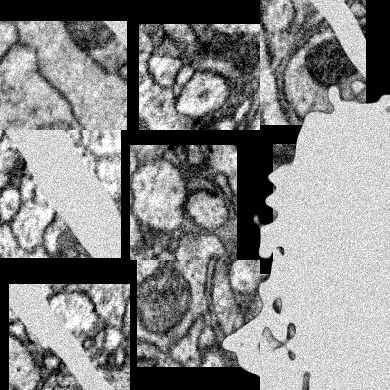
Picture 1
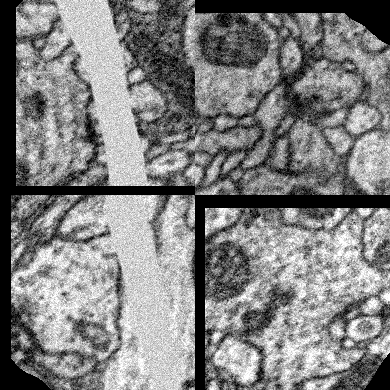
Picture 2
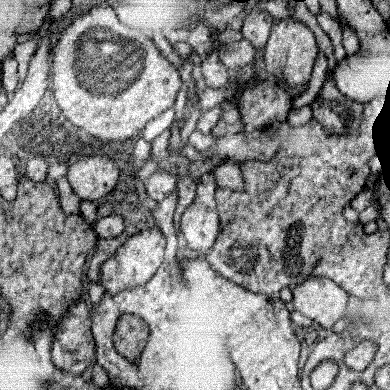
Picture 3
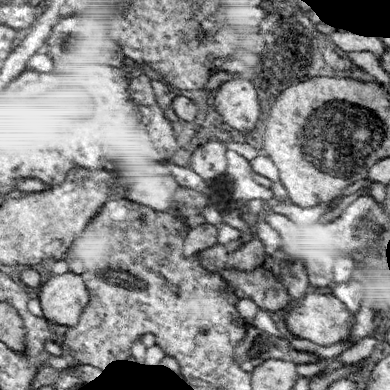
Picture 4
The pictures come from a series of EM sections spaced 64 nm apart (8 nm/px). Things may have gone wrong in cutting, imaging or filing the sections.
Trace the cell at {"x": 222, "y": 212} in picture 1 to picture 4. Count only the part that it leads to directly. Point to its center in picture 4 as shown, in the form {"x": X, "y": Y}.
{"x": 273, "y": 379}

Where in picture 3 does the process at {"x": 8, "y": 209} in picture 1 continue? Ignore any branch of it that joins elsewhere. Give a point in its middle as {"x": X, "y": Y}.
{"x": 159, "y": 186}

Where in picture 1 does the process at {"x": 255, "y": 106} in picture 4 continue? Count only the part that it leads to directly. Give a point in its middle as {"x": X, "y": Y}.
{"x": 205, "y": 93}

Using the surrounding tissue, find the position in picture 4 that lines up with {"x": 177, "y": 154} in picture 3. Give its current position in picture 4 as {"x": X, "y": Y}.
{"x": 239, "y": 186}

